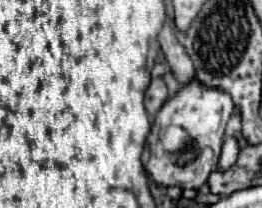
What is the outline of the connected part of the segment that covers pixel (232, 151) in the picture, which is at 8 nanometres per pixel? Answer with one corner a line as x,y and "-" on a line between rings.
228,136
224,140
224,146
222,146
222,156
220,156
220,162
218,162
218,168
220,170
226,170
230,166
234,166
236,158
238,158
238,152
240,152
240,144
234,136

